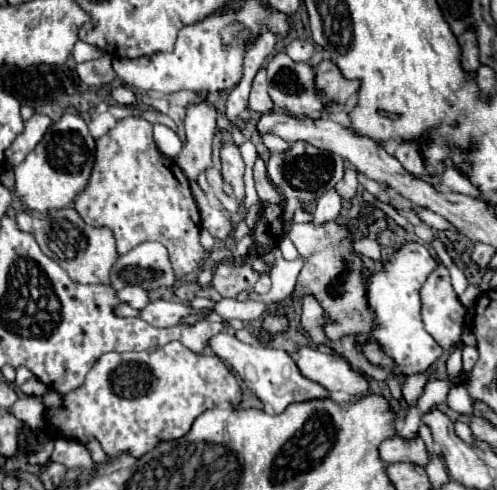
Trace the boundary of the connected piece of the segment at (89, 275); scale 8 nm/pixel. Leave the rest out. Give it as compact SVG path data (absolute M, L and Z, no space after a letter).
M61 208L45 216L45 224L33 232L43 254L55 260L71 280L79 284L109 284L109 270L119 258L109 228L93 228L81 220L75 208Z

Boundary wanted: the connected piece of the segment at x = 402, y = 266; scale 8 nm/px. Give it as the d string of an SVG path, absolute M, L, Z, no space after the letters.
M407 242L403 248L395 250L393 254L387 256L387 260L383 260L383 270L381 272L373 272L367 278L365 284L365 294L367 294L367 304L375 314L375 326L367 332L367 334L357 334L357 336L343 336L339 340L329 340L323 332L325 324L331 324L331 318L325 314L325 310L321 308L321 304L315 300L315 296L305 294L303 298L303 310L301 310L301 328L303 332L309 334L311 342L315 344L323 344L327 348L331 348L335 354L343 356L353 370L365 374L367 378L373 380L387 380L391 376L389 368L385 366L375 366L371 364L359 350L357 344L365 344L369 340L377 342L381 352L387 354L389 358L393 358L395 362L395 370L393 372L401 372L405 376L411 374L419 374L419 372L427 372L429 366L443 354L443 348L425 332L423 328L423 320L421 320L421 300L419 300L419 288L421 284L427 280L427 276L437 268L437 260L429 254L429 250L419 244L419 242Z

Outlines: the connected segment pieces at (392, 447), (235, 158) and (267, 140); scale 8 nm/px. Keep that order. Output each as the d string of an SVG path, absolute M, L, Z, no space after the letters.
M395 436L391 440L385 440L381 444L379 452L381 452L381 460L385 460L387 464L407 462L407 464L415 464L415 466L423 466L423 468L429 464L427 448L419 436L411 438L411 440Z
M233 142L221 144L221 164L223 164L223 168L221 168L223 180L233 186L235 198L239 200L239 204L243 204L243 198L245 198L245 184L243 184L245 164L243 164L243 158L239 154L239 148Z
M263 134L263 136L261 136L261 142L265 144L265 148L267 148L269 152L285 152L285 148L289 148L289 142L281 140L281 138L275 136L275 134Z

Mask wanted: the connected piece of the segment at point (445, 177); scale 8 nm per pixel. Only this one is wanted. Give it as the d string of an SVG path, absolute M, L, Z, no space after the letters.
M445 166L440 176L443 185L450 188L453 192L465 194L474 198L479 198L481 196L478 188L472 185L467 178L460 175L453 167Z

